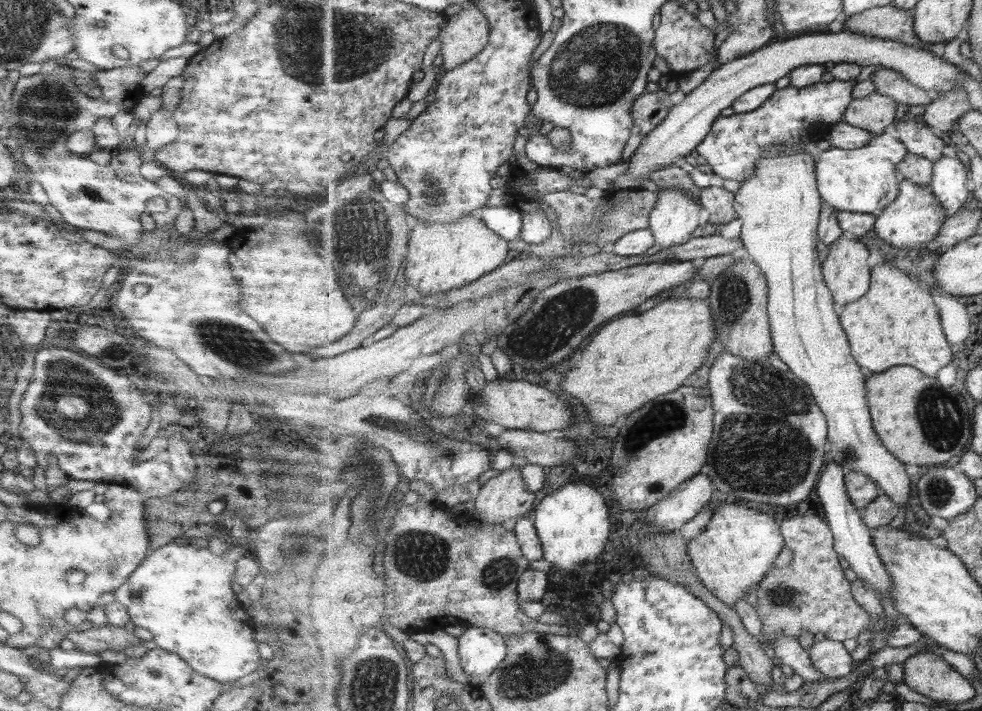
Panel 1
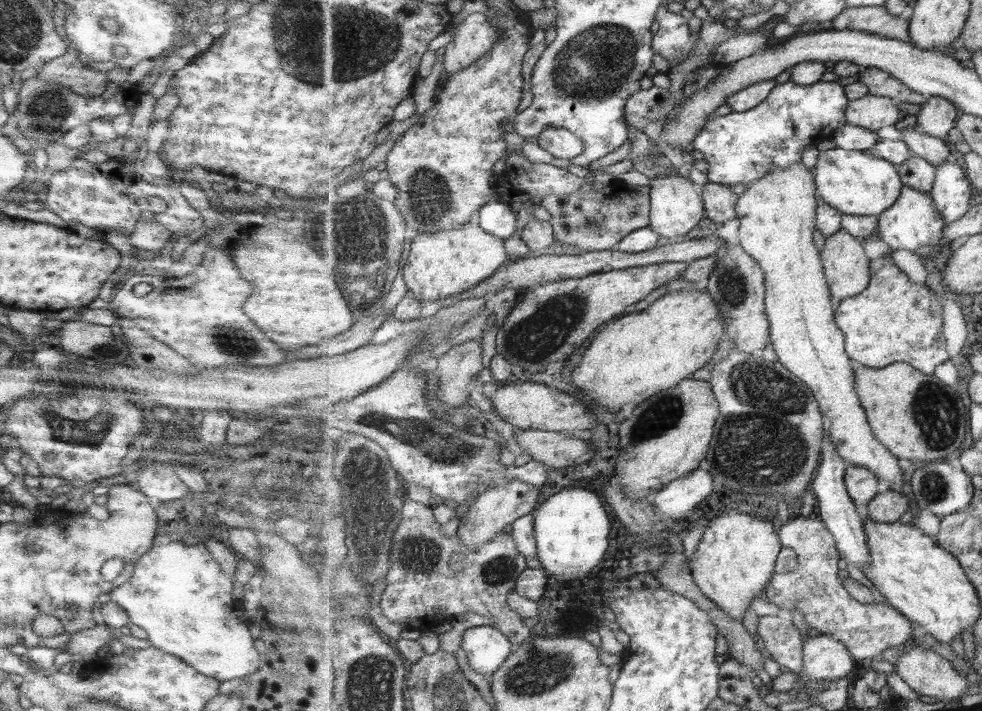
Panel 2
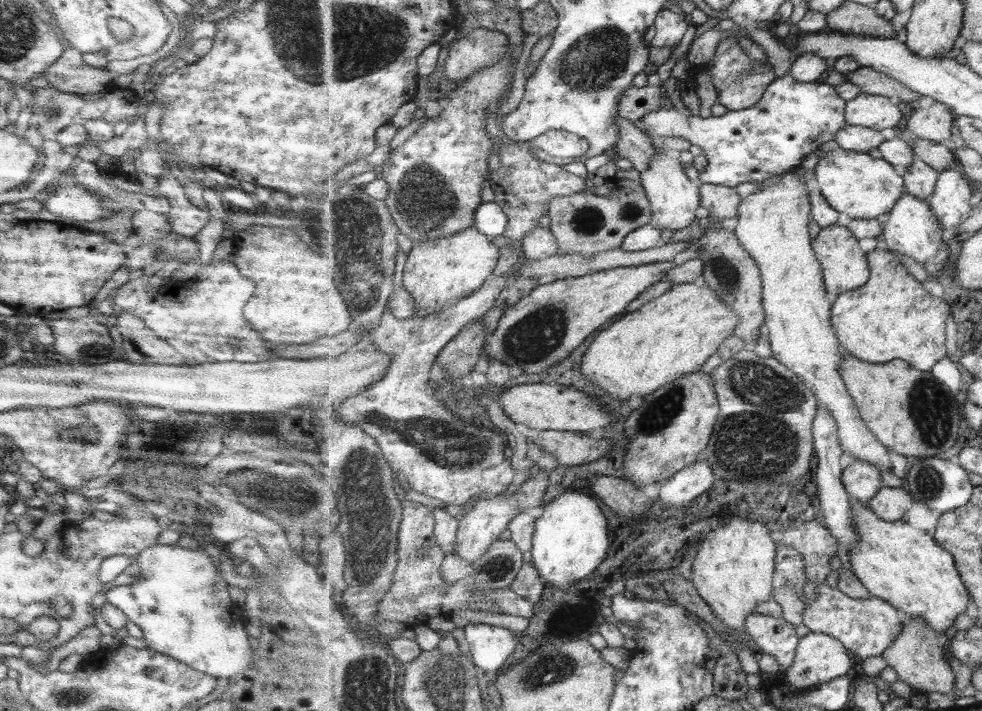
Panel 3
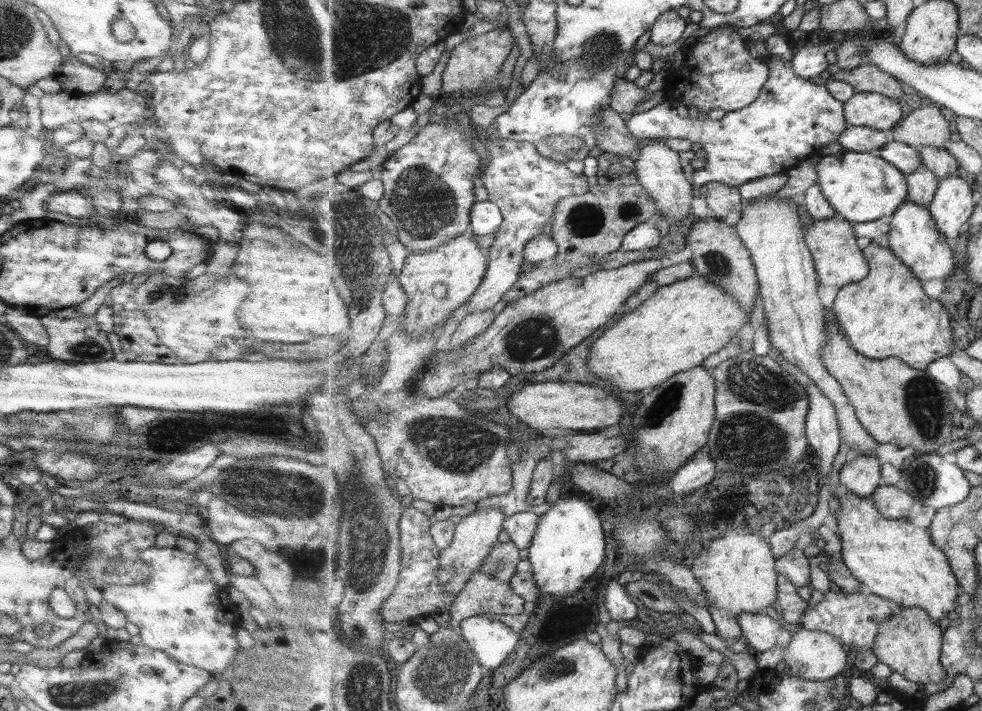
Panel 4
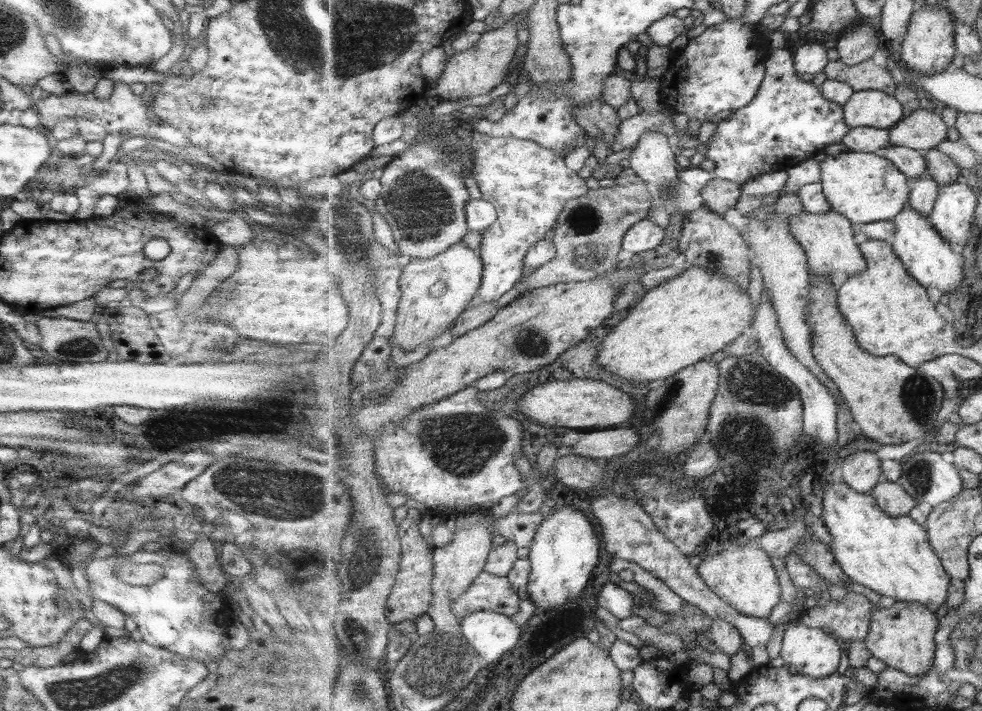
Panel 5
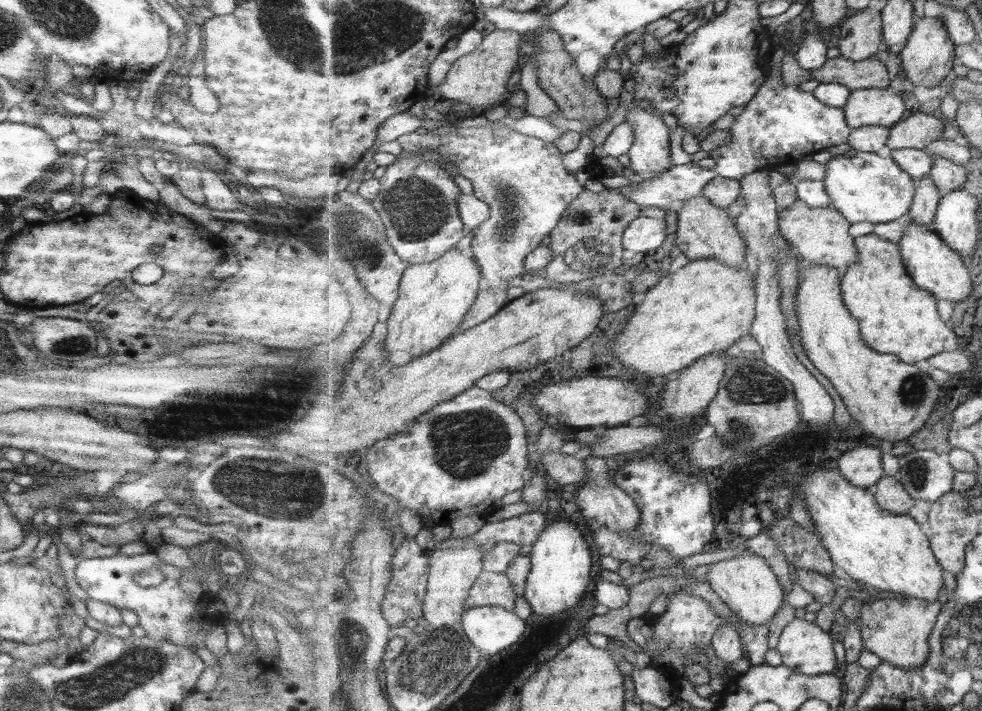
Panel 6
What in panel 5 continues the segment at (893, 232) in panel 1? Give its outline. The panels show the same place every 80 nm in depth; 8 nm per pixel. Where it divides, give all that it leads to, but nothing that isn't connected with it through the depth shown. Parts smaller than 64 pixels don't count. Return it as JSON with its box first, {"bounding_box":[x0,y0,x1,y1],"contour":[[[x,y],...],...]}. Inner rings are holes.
{"bounding_box":[894,206,965,293],"contour":[[[907,206],[894,221],[897,226],[894,249],[908,267],[909,274],[927,288],[938,288],[942,293],[955,292],[965,278],[965,258],[960,251],[936,230],[929,216],[912,207]]]}

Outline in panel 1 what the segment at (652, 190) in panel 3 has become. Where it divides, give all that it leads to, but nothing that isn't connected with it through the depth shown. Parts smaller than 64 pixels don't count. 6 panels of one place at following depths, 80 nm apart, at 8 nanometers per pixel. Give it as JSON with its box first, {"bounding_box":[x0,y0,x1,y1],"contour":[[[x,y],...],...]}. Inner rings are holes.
{"bounding_box":[649,188,705,248],"contour":[[[659,188],[658,190],[659,202],[657,208],[650,214],[649,230],[656,235],[656,241],[661,248],[671,248],[675,245],[680,245],[689,238],[693,238],[696,230],[700,228],[705,220],[705,209],[700,202],[683,189],[678,188]]]}

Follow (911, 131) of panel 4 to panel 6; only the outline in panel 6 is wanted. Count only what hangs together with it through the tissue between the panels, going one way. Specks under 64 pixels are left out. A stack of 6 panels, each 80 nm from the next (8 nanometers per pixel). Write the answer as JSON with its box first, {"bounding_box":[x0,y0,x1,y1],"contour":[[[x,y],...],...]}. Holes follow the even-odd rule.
{"bounding_box":[888,113,943,149],"contour":[[[917,113],[890,128],[888,147],[897,149],[924,149],[943,138],[943,121],[937,113]]]}

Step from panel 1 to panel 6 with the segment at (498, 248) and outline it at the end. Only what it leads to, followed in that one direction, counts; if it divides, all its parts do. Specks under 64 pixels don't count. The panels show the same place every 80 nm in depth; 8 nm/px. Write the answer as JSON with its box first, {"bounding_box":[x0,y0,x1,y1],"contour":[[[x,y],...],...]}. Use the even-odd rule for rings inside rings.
{"bounding_box":[383,248,482,359],"contour":[[[455,248],[435,262],[408,266],[400,282],[398,299],[391,310],[392,313],[387,324],[383,326],[387,330],[384,345],[388,354],[403,350],[403,352],[408,352],[413,359],[416,359],[444,346],[450,339],[447,336],[459,331],[460,326],[464,324],[469,310],[476,304],[482,285],[482,268],[470,250],[459,251]]]}

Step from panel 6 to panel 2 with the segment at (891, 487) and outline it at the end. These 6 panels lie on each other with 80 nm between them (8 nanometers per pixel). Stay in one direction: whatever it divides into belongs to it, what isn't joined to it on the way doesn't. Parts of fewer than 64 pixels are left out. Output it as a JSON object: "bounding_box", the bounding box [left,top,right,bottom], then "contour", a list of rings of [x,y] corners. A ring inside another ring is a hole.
{"bounding_box":[863,490,909,523],"contour":[[[888,490],[879,493],[863,510],[877,522],[896,523],[909,511],[909,498],[903,493]]]}

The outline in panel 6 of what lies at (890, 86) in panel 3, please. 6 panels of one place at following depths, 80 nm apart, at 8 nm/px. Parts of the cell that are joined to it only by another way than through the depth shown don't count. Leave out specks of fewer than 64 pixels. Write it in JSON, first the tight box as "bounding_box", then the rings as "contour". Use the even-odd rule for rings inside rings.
{"bounding_box":[811,55,891,91],"contour":[[[839,55],[831,58],[823,68],[811,71],[812,78],[820,83],[837,83],[852,91],[859,89],[886,89],[891,84],[891,72],[885,64],[872,56],[861,62],[853,62]]]}

